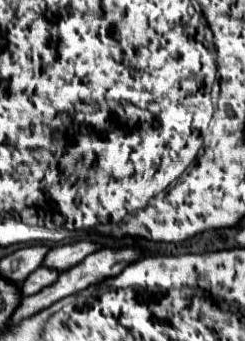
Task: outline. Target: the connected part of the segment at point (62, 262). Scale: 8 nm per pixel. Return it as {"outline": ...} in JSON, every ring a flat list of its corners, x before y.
{"outline":[[77,242,77,244,65,244,65,246,53,246,47,256,43,258,43,266,57,270,57,272,65,272,71,266,79,264,85,256,89,256,91,252,99,250,101,244,95,242]]}

